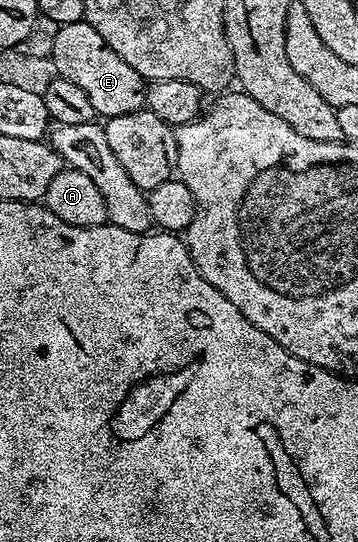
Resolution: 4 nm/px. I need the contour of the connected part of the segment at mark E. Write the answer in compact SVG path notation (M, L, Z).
M85 20L62 24L54 42L54 50L50 57L50 64L53 64L55 75L74 82L90 98L90 106L94 106L97 117L107 118L118 114L130 114L139 112L145 107L144 90L145 81L134 70L134 66L126 66L106 41L102 34L94 30Z

